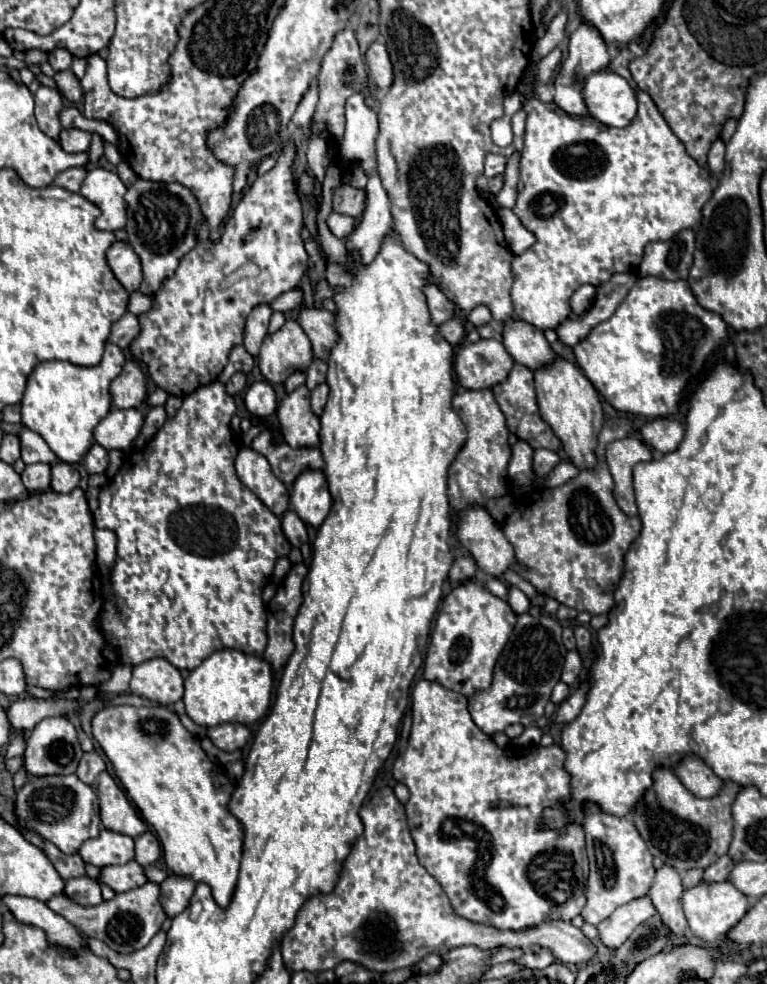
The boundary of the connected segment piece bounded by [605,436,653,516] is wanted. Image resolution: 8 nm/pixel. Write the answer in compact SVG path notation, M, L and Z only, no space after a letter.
M621 438L605 448L605 460L615 482L615 500L627 516L637 516L633 500L633 466L639 462L651 462L651 448L639 438Z

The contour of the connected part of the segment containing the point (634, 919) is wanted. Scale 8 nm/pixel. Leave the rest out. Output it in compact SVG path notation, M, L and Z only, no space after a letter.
M649 896L635 898L623 906L619 906L607 920L603 920L597 926L599 938L603 940L605 946L619 948L639 924L643 924L645 920L649 920L655 914L657 914L657 910Z

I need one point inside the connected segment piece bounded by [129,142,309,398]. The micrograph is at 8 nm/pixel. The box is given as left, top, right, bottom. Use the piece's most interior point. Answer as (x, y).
(198, 315)

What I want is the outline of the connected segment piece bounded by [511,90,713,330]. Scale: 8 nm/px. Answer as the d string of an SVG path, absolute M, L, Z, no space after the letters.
M637 90L635 98L637 98L637 104L639 104L637 116L625 128L609 128L609 126L597 122L591 116L563 114L563 110L559 110L553 102L543 104L537 98L537 94L535 94L535 98L531 98L531 102L523 102L523 110L527 112L527 128L525 128L525 146L523 146L523 152L521 152L521 176L519 176L519 186L517 186L519 194L517 194L517 204L515 204L513 212L521 218L521 222L527 226L527 230L531 230L537 236L537 244L531 250L527 250L527 254L521 254L521 256L513 258L515 284L513 284L513 290L511 290L511 298L513 298L513 308L515 308L515 312L513 312L515 320L523 320L523 322L535 326L537 330L555 330L571 314L569 300L579 286L583 286L583 284L599 286L599 284L607 282L607 278L611 278L617 272L629 272L629 274L637 272L641 256L643 256L643 248L645 248L647 242L673 238L679 230L693 228L701 220L701 208L705 206L705 202L713 194L711 184L709 184L709 172L705 168L701 168L685 152L683 142L679 142L679 138L667 126L665 118L657 110L653 98L643 90Z

